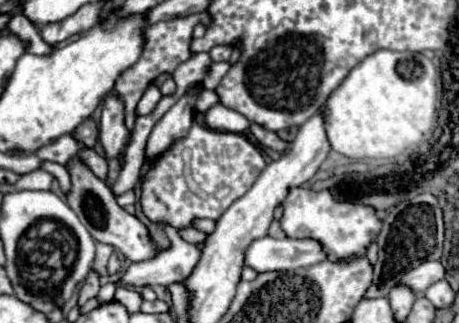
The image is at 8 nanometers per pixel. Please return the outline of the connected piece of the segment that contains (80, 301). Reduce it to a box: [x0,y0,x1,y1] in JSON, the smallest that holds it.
[77,271,99,307]

